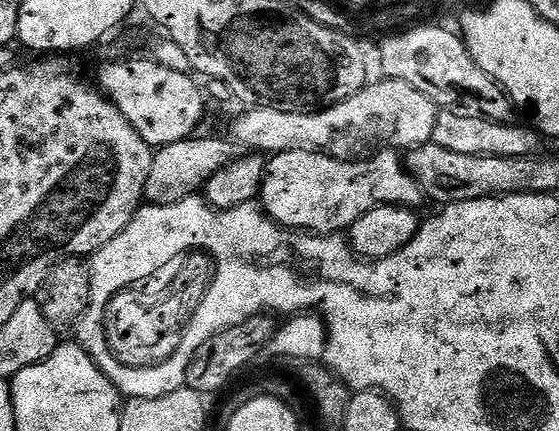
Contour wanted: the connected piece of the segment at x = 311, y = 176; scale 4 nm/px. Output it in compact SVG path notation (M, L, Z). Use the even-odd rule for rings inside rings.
M382 148L371 158L355 157L353 160L344 158L333 158L320 150L289 150L288 152L280 152L273 155L266 163L266 174L263 176L262 191L260 195L260 205L265 210L266 215L276 223L277 226L284 226L288 230L296 230L299 232L309 232L311 234L320 234L323 236L338 236L343 232L349 231L352 224L356 224L356 220L360 220L360 216L364 216L364 212L372 212L372 208L377 206L408 206L418 208L418 205L424 202L424 195L420 184L416 184L416 180L406 170L405 161L400 157L399 151L393 148Z

